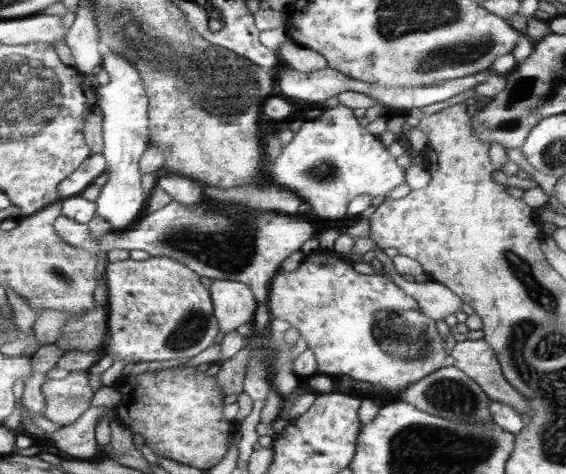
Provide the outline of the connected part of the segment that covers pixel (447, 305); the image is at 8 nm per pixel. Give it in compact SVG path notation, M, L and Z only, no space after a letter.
M399 273L387 277L395 285L399 285L407 295L411 295L419 303L421 312L433 321L439 322L453 313L462 311L462 298L443 284L433 283L430 279L422 283L409 283Z

